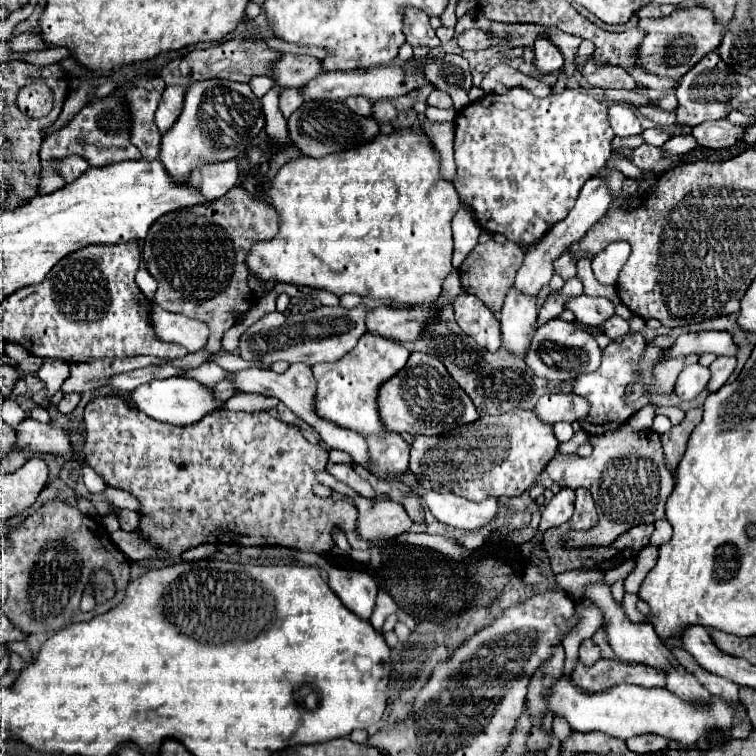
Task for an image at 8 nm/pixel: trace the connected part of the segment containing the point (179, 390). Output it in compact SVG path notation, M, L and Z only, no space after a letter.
M165 378L165 380L151 380L147 384L137 386L131 394L129 394L129 402L139 408L141 412L145 412L147 416L155 418L155 420L163 420L169 424L193 424L197 420L201 420L205 414L213 412L219 408L219 400L213 398L211 388L205 388L203 384L191 380L191 378Z

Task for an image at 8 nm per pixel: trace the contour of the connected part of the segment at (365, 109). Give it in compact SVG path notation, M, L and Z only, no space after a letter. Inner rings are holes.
M361 96L359 98L347 98L345 104L359 116L371 116L373 114L373 104Z

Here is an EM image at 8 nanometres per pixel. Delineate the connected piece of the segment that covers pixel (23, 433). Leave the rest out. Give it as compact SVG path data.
M25 418L17 430L17 446L33 454L53 454L71 460L69 432L51 422L41 424L37 420Z

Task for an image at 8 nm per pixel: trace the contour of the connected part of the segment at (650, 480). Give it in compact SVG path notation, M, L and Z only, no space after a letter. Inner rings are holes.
M619 428L615 432L605 432L603 436L593 436L593 454L561 454L553 456L547 466L547 474L561 488L587 488L599 512L599 524L587 534L571 534L573 546L581 544L611 544L617 536L627 532L637 524L655 524L665 518L665 500L669 498L675 478L665 468L663 448L659 434L633 432L629 428Z

